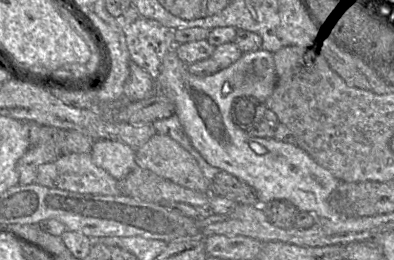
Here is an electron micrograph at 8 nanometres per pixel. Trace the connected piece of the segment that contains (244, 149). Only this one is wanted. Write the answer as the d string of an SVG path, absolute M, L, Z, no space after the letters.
M174 45L174 48L171 49L166 55L165 57L163 58L162 60L162 63L159 67L159 70L158 72L156 73L155 75L155 93L160 93L160 94L163 94L165 95L166 97L168 97L175 105L175 114L178 116L179 118L179 121L181 123L181 125L183 126L184 128L184 131L185 133L187 134L191 144L193 145L193 147L200 153L200 155L203 157L203 159L209 164L211 165L212 167L216 167L218 169L220 169L221 171L224 171L224 172L227 172L233 176L235 176L236 178L238 178L239 180L243 181L244 183L246 183L247 185L249 185L250 187L252 187L257 195L257 198L258 198L258 202L259 202L259 205L263 205L267 202L270 202L270 201L273 201L273 200L282 200L282 201L287 201L287 202L290 202L291 204L293 204L298 210L299 212L309 212L309 213L312 213L314 214L318 219L320 218L326 218L326 219L340 219L340 218L343 218L343 217L348 217L348 216L343 216L343 215L340 215L335 209L332 208L332 206L330 205L329 203L329 198L331 196L331 194L333 193L333 191L337 188L338 184L339 184L339 180L330 172L328 171L327 169L325 169L324 167L322 167L320 164L318 164L307 152L305 152L303 149L301 149L300 147L298 147L297 145L295 144L289 144L289 143L285 143L285 142L282 142L282 141L278 141L276 140L275 138L258 138L258 137L253 137L251 135L249 135L249 133L247 131L244 131L242 129L240 129L239 127L237 127L234 122L232 121L231 117L230 117L230 110L231 110L231 107L232 107L232 104L234 102L234 100L240 98L240 97L255 97L263 102L265 102L267 100L267 98L269 98L269 96L272 94L275 86L276 86L276 82L277 82L277 76L276 76L276 71L275 71L275 65L274 65L274 56L273 56L273 53L270 53L268 51L265 51L263 49L258 49L256 51L250 51L250 52L247 52L247 53L244 53L237 61L235 61L233 64L231 64L230 66L224 68L224 69L220 69L219 71L217 71L216 73L214 74L211 74L211 75L208 75L208 76L205 76L205 77L198 77L198 76L195 76L191 73L188 72L188 69L187 69L187 64L185 64L184 62L182 62L177 54L176 54L176 51L175 51L175 45Z

